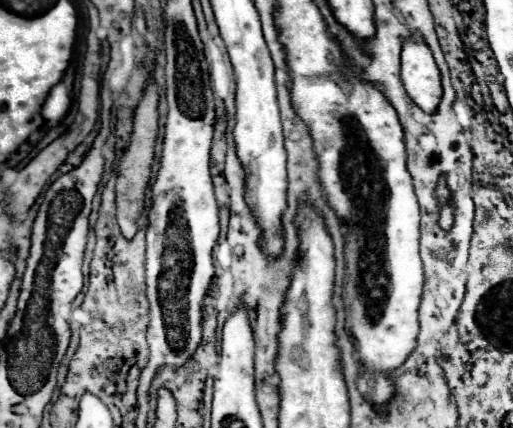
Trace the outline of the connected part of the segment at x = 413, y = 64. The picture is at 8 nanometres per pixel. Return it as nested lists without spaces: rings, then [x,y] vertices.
[[[411,34],[401,50],[401,80],[409,98],[427,114],[435,114],[441,102],[441,72],[435,64],[431,48]]]

